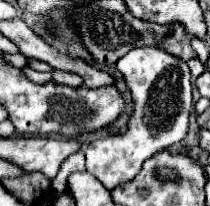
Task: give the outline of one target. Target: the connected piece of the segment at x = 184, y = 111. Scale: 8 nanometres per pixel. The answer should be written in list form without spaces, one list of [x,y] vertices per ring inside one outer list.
[[[154,46],[134,48],[122,56],[116,64],[118,72],[130,90],[134,110],[126,122],[126,130],[114,136],[106,136],[90,142],[84,151],[86,170],[94,174],[106,190],[130,182],[142,168],[142,162],[156,152],[182,142],[190,128],[190,114],[194,110],[192,102],[192,82],[188,64],[172,54],[158,50]]]

